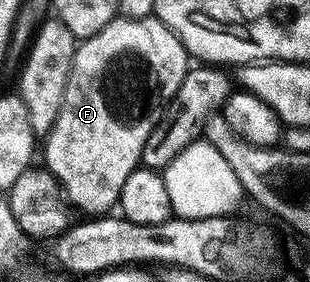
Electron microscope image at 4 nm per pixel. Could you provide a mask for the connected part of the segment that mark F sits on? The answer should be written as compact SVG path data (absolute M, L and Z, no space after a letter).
M149 16L143 20L115 18L112 22L108 22L108 26L104 26L104 30L100 30L94 36L85 37L75 47L68 86L64 90L64 102L60 106L60 114L52 126L50 135L45 137L44 140L44 144L46 144L46 161L44 161L44 164L61 183L67 199L76 208L78 206L82 211L86 212L84 214L106 214L113 209L110 207L115 207L118 204L124 182L128 182L128 174L132 174L135 168L142 164L144 142L148 142L150 135L163 123L166 109L169 108L174 95L180 90L180 82L184 82L188 71L186 60L188 61L188 53L185 46L182 45L182 40L168 25L160 22L154 16Z

